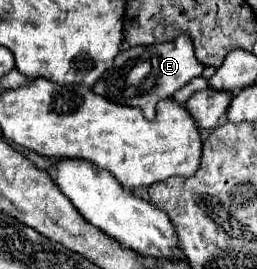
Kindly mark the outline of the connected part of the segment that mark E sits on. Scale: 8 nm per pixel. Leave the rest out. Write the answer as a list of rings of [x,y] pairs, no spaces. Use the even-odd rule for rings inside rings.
[[[178,35],[170,43],[160,43],[160,45],[152,45],[152,47],[130,47],[130,49],[122,51],[116,57],[114,67],[108,69],[96,81],[94,91],[116,101],[116,103],[124,103],[124,105],[132,105],[132,107],[140,105],[140,109],[144,111],[144,117],[154,119],[156,117],[156,103],[172,97],[174,91],[178,91],[190,79],[200,77],[202,71],[204,71],[204,65],[194,55],[192,39],[188,39],[188,35]],[[136,69],[144,71],[146,77],[138,79]]]

